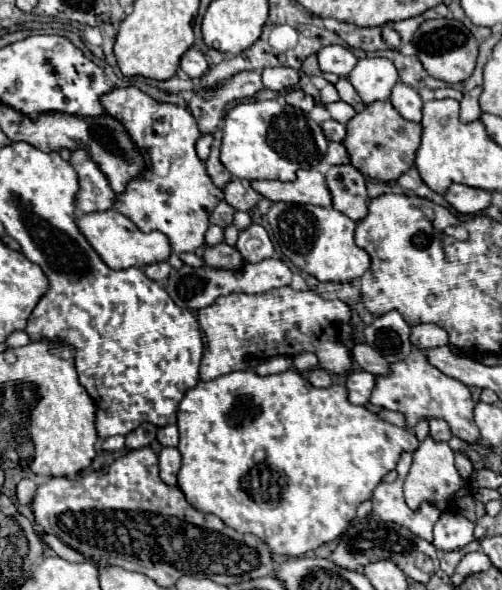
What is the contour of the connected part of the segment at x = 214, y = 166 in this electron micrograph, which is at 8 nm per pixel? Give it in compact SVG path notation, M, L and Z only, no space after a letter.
M213 147L213 149L211 149L211 155L209 155L209 159L205 161L205 165L207 165L209 177L213 179L213 183L215 183L217 187L223 189L225 183L231 181L231 173L225 169L225 165L223 165L221 159L219 159L219 147Z

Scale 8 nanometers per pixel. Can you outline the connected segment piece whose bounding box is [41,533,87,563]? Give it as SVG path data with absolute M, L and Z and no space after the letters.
M41 533L41 539L61 557L61 559L67 559L67 561L75 561L75 563L81 563L81 561L87 561L87 557L83 557L81 553L73 551L71 547L67 547L59 537L51 535L51 533Z

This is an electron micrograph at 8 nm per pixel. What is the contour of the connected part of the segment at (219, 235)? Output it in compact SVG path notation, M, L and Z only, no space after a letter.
M211 225L205 233L205 245L213 247L213 245L219 245L221 241L225 241L225 229L219 225Z

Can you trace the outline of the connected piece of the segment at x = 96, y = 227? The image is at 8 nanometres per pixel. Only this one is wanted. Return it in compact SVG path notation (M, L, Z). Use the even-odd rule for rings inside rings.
M115 209L107 211L93 211L77 217L77 227L85 235L85 239L91 243L91 247L97 251L97 255L111 267L111 269L127 269L127 267L143 267L149 263L165 261L171 255L169 239L161 235L161 231L141 233L131 219L127 219L123 213Z

